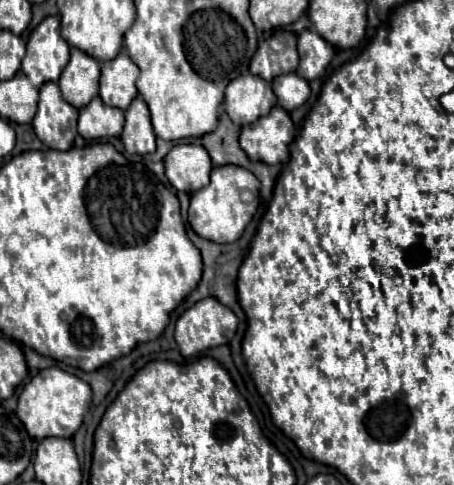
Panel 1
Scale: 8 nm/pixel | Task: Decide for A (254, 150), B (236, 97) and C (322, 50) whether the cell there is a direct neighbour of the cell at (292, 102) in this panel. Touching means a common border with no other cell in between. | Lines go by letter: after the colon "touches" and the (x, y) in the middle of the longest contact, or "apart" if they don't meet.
A: touches (282, 108)
B: touches (274, 93)
C: touches (301, 76)

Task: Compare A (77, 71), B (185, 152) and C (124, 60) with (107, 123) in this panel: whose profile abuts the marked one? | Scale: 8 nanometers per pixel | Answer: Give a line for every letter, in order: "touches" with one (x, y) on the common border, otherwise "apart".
A: touches (88, 102)
B: apart
C: touches (109, 105)

